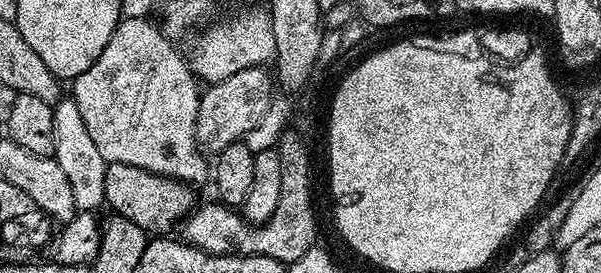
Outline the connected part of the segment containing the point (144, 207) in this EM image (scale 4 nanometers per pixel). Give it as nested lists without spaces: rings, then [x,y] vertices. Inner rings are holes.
[[[109,164],[105,169],[105,204],[113,207],[118,216],[135,222],[147,234],[169,234],[173,223],[184,221],[194,211],[194,189],[184,180],[160,176],[157,172],[145,172],[139,166]]]

